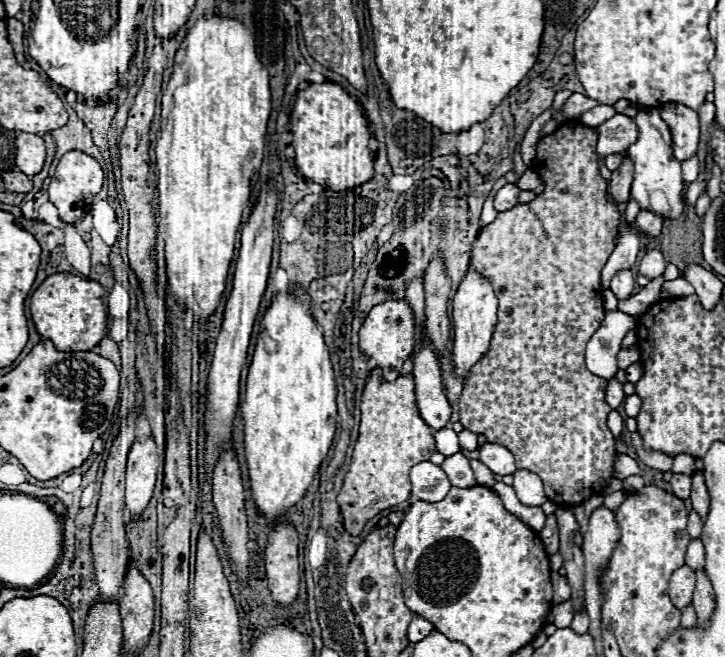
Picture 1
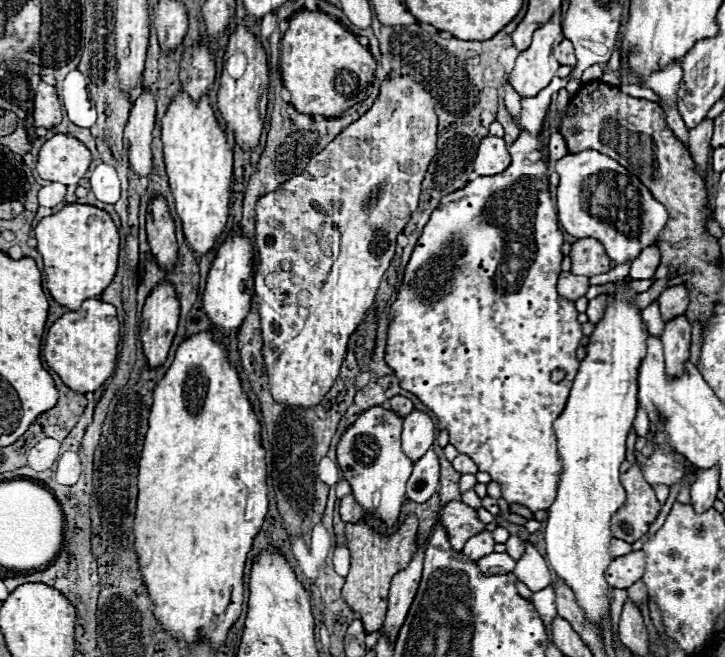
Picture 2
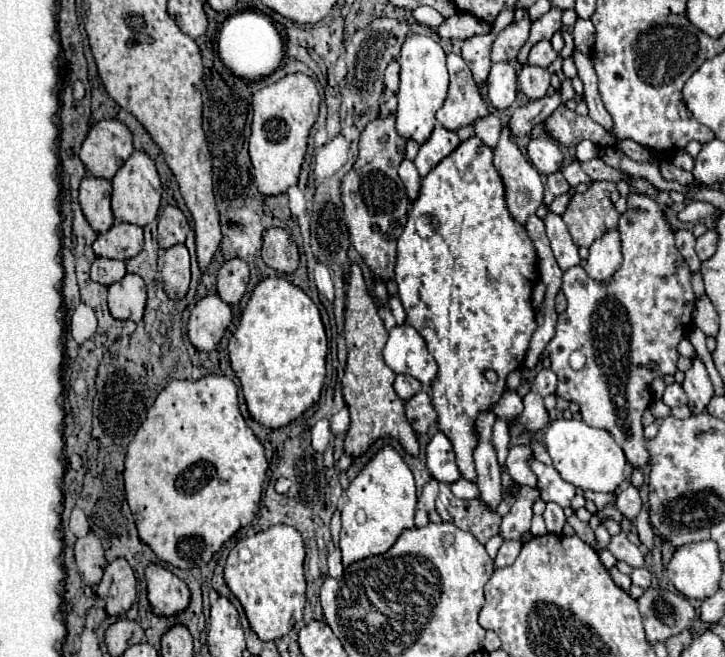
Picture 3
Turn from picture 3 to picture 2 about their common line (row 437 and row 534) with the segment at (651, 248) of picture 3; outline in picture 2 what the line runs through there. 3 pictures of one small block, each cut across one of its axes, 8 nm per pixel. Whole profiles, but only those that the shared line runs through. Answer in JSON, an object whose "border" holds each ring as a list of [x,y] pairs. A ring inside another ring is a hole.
{"border":[[[638,464],[620,474],[620,482],[626,488],[626,502],[612,516],[610,530],[614,538],[632,544],[648,532],[660,512],[660,502],[656,500],[650,484],[644,480]]]}

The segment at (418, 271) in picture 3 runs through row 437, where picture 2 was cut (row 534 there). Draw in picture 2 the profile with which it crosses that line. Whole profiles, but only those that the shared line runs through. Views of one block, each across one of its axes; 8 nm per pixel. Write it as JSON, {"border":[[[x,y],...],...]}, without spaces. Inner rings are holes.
{"border":[[[452,500],[442,508],[440,520],[442,520],[442,526],[446,528],[452,550],[458,550],[458,552],[466,544],[466,538],[472,538],[474,534],[480,534],[486,528],[486,524],[478,520],[476,510],[458,500]]]}

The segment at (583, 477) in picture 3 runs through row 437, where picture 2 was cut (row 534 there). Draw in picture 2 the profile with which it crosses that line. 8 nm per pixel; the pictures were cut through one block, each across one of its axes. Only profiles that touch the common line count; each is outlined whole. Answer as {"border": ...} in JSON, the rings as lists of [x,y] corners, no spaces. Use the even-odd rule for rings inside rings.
{"border":[[[622,288],[608,292],[608,304],[600,322],[596,322],[594,332],[590,334],[590,342],[586,344],[586,358],[580,362],[578,374],[574,378],[570,398],[566,402],[564,412],[554,422],[556,438],[558,438],[558,456],[564,462],[564,472],[558,482],[558,494],[554,504],[548,508],[546,522],[546,544],[548,544],[548,560],[552,570],[558,572],[560,578],[574,590],[578,604],[584,608],[586,618],[594,624],[602,624],[602,616],[610,614],[610,600],[606,596],[608,582],[604,578],[604,570],[612,562],[608,544],[612,540],[610,534],[610,518],[616,510],[626,502],[626,492],[618,480],[620,464],[626,456],[626,436],[632,428],[632,420],[638,408],[638,368],[646,356],[646,340],[648,326],[642,320],[642,310],[634,306],[634,298],[638,292],[632,288]]]}

